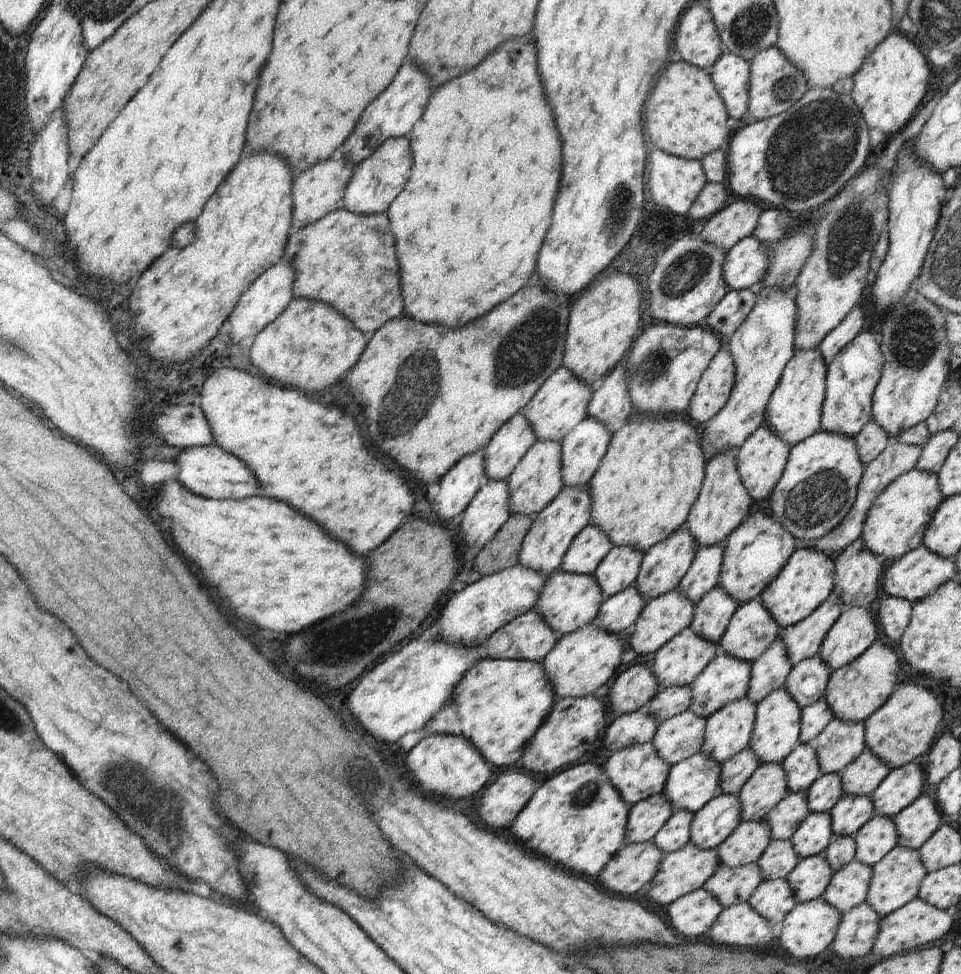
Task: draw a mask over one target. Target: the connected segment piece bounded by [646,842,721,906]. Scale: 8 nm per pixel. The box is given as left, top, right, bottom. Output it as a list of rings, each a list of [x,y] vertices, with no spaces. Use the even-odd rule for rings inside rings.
[[[690,842],[677,851],[667,853],[661,860],[654,878],[648,884],[650,890],[646,896],[658,902],[660,906],[672,904],[677,898],[702,888],[702,885],[719,869],[720,864],[716,850],[705,851]]]

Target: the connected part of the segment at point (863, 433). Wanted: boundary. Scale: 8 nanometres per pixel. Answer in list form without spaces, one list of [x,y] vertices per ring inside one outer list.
[[[873,420],[866,423],[864,428],[853,439],[864,466],[869,465],[875,458],[878,458],[890,442],[887,432]]]

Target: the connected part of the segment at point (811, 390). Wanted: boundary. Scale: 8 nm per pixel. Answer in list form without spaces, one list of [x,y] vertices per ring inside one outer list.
[[[819,348],[796,350],[769,398],[762,426],[769,428],[791,447],[820,431],[827,367]]]

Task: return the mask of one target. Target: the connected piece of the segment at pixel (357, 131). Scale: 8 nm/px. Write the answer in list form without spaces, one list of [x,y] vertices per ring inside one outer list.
[[[406,62],[390,86],[362,112],[361,120],[358,120],[350,136],[341,144],[338,155],[350,165],[357,167],[365,158],[372,156],[386,139],[410,136],[412,126],[424,114],[431,93],[431,82],[425,72],[412,62]]]

